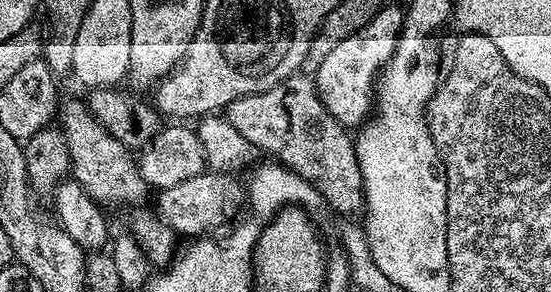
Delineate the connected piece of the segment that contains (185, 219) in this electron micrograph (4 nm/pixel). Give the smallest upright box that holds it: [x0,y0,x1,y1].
[159,172,243,236]

